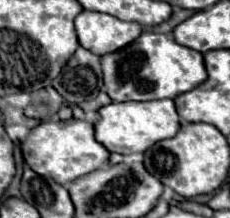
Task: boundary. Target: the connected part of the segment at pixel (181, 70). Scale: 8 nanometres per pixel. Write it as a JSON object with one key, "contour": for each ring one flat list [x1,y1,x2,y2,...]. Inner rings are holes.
{"contour":[[141,32,141,36,125,48,113,54,105,54,101,58,101,64,105,90,113,102,175,98,183,92,197,88,207,78,203,54,177,44,171,34]]}

